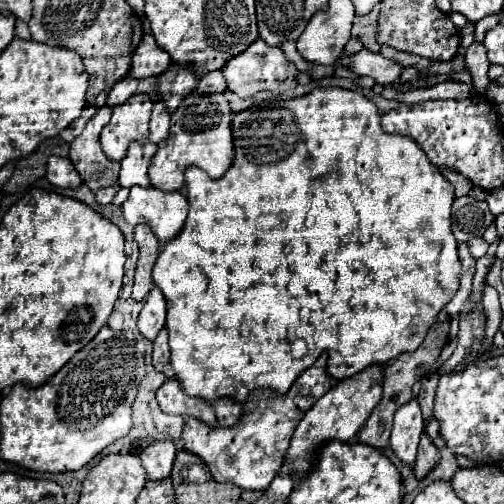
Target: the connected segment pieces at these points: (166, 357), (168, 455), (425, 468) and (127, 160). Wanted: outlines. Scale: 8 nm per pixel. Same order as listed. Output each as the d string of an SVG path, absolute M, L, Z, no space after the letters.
M162 329L158 337L154 339L154 353L152 353L152 365L162 371L170 363L170 349L168 349L168 333Z
M170 439L156 441L140 453L140 461L148 473L148 479L152 481L160 481L170 475L174 457L176 457L176 443Z
M424 433L420 437L420 445L418 445L418 455L414 461L414 475L418 479L422 479L440 459L440 451L434 447L434 443L430 441L430 437Z
M132 141L126 157L120 161L122 169L120 169L120 185L122 187L134 187L134 185L150 185L148 179L148 163L150 163L150 155L154 155L156 151L156 143L146 141Z

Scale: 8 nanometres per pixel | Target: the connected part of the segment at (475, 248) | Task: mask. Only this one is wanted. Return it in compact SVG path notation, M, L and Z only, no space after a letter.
M474 237L474 239L468 241L468 251L470 251L470 255L472 255L474 259L480 259L482 255L486 255L488 243L486 243L482 237Z

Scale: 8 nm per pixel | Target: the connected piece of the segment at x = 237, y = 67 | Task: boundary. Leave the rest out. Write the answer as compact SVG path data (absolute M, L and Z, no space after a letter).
M256 39L246 51L242 51L240 55L228 59L222 67L222 75L228 83L228 89L232 93L236 93L238 97L246 99L252 97L254 93L266 89L266 91L274 91L274 93L284 93L288 89L296 87L296 75L298 69L294 67L294 63L290 63L280 47L270 47L266 41Z

